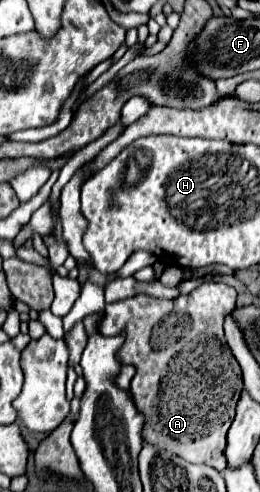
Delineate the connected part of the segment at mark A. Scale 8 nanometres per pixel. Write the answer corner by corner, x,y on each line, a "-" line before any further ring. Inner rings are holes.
205,280
191,294
175,300
163,300
147,294
137,294
105,306
105,316
99,322
99,334
119,336
125,334
125,342
117,352
121,364
133,364
135,376
131,380
133,400
137,410
145,416
143,438
157,448
169,450
193,464
209,464
223,472
227,468
225,446
227,430
235,416
235,404
243,390
243,378
235,356
231,354
223,336
223,318
235,308
237,292
225,282

